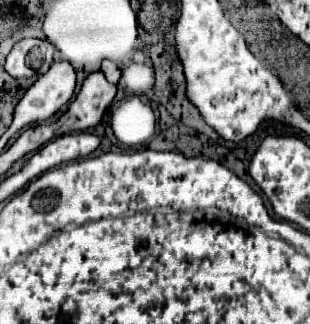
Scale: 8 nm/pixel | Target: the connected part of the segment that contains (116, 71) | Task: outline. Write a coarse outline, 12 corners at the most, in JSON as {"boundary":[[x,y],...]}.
{"boundary":[[103,61],[101,71],[107,81],[117,83],[121,69],[113,61]]}

